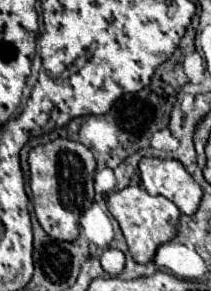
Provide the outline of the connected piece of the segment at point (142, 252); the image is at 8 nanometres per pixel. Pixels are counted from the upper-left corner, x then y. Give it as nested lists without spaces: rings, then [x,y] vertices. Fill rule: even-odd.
[[[134,185],[134,187],[126,187],[122,191],[110,193],[106,199],[106,205],[108,205],[108,211],[112,213],[112,217],[120,223],[120,229],[126,237],[132,259],[140,265],[150,263],[156,255],[156,249],[162,243],[168,243],[170,239],[176,237],[180,209],[162,195],[152,197],[144,187]]]

